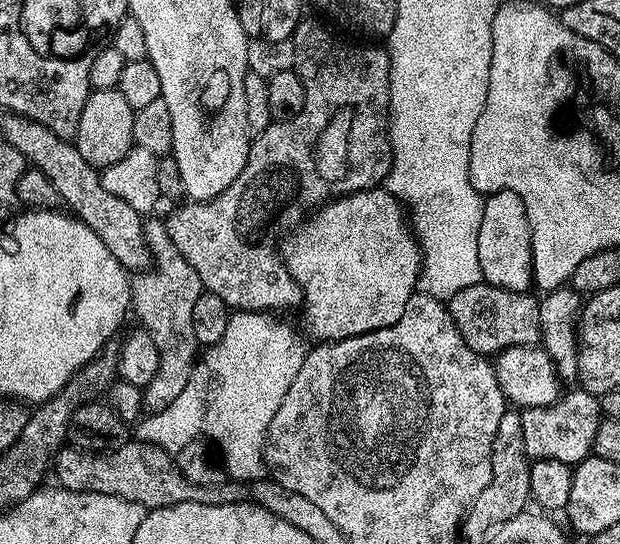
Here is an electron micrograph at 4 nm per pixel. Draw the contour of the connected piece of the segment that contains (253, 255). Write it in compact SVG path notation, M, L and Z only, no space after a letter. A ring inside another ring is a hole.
M300 19L299 25L295 27L294 43L294 67L293 70L301 78L301 82L305 86L305 106L301 110L301 114L297 114L291 120L281 120L273 122L259 136L251 140L251 149L247 155L245 162L245 170L241 170L241 174L237 174L237 178L233 178L233 182L221 194L217 194L217 198L212 200L204 200L202 202L184 203L184 208L179 208L176 212L171 212L165 216L165 227L169 238L173 242L173 246L177 246L177 250L185 258L185 262L189 262L189 266L193 266L193 270L197 270L197 278L201 278L204 289L206 291L217 294L217 298L221 298L221 302L225 302L228 308L238 310L240 312L265 312L268 314L278 313L278 308L295 308L300 307L303 290L300 288L294 278L289 274L289 270L283 265L283 257L280 252L280 237L275 237L275 215L283 212L287 208L287 212L291 216L299 216L303 218L312 210L318 209L327 203L328 200L334 200L341 196L348 196L350 192L363 192L367 188L374 188L382 185L387 179L387 172L391 168L391 142L387 138L387 121L385 115L389 106L389 70L391 69L391 59L387 53L386 47L379 46L374 48L374 43L359 42L363 44L350 44L347 40L342 40L339 36L334 36L327 28L322 28L315 20Z

